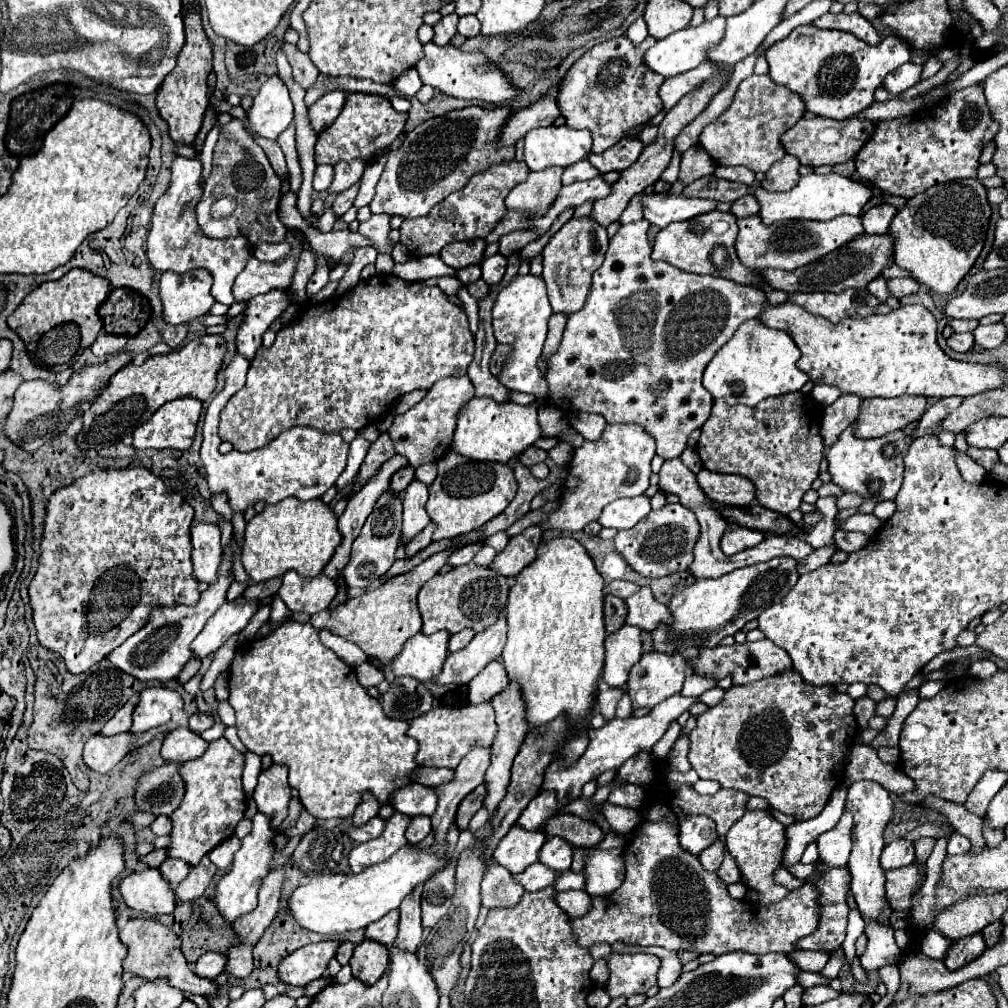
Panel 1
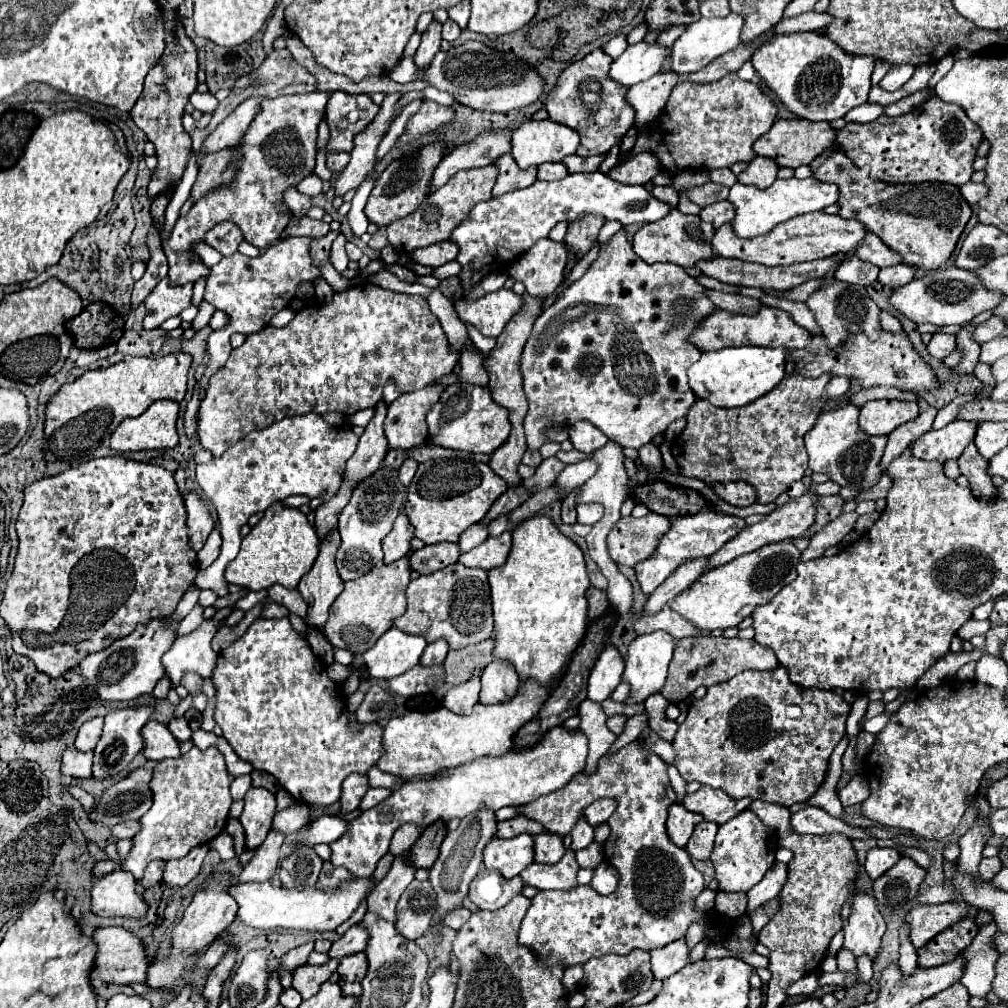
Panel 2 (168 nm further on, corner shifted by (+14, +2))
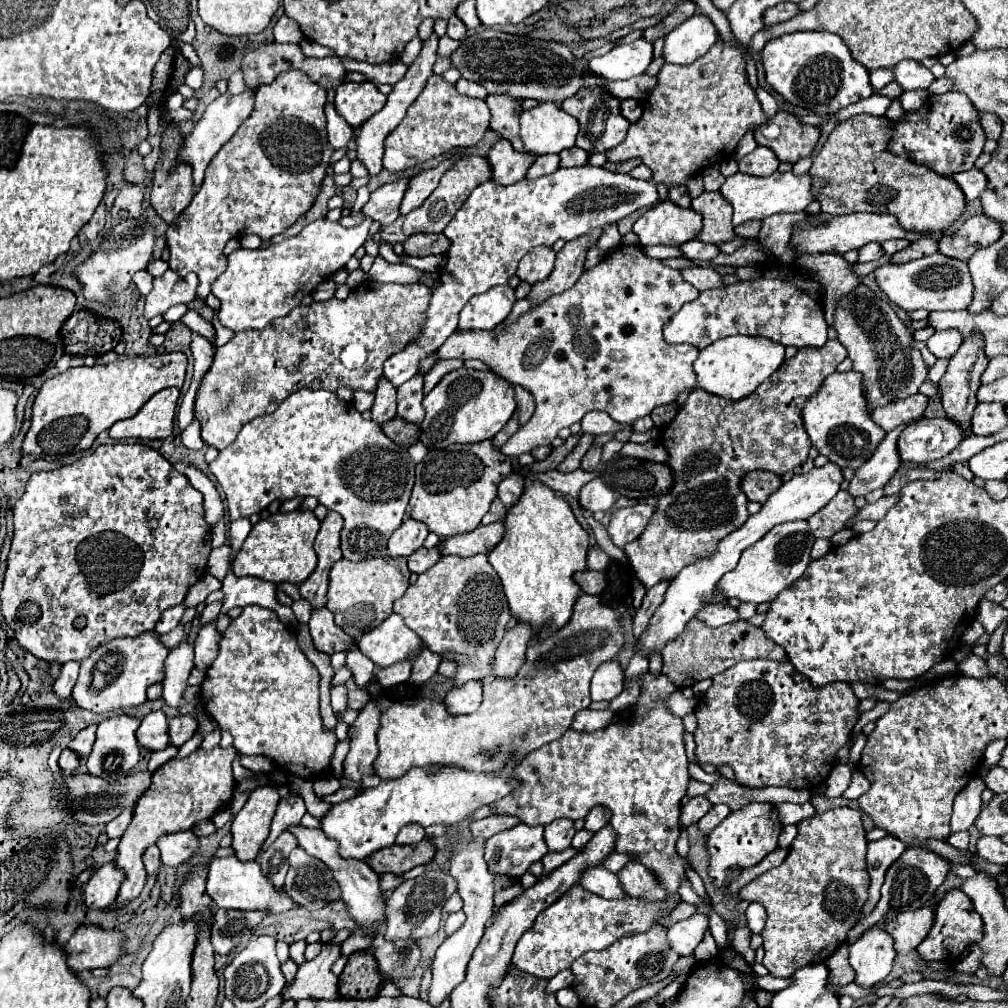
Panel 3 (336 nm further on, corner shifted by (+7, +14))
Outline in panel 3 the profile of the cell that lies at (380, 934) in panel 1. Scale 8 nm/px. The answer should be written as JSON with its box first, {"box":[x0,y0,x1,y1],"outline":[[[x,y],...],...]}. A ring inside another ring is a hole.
{"box":[282,942,340,1000],"outline":[[[324,942],[322,944],[322,952],[310,960],[310,962],[304,962],[300,968],[298,968],[298,974],[294,978],[294,982],[290,986],[286,986],[282,990],[282,996],[288,1000],[304,1000],[304,998],[322,998],[322,1000],[338,1000],[340,994],[338,994],[338,978],[330,972],[332,964],[340,958],[340,944],[332,944],[332,942]]]}

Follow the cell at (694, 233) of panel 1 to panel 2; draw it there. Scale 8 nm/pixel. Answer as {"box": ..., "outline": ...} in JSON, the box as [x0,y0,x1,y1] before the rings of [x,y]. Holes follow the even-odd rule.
{"box":[633,208,715,266],"outline":[[[673,208],[665,218],[641,226],[635,236],[633,236],[633,250],[635,254],[645,260],[647,264],[655,262],[671,262],[677,266],[695,266],[699,260],[713,258],[715,254],[711,252],[711,238],[715,230],[711,224],[703,222],[699,216],[687,216]]]}

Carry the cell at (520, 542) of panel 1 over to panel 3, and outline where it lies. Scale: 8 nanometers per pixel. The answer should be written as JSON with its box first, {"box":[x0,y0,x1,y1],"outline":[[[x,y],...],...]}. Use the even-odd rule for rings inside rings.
{"box":[442,522,506,556],"outline":[[[504,522],[478,526],[476,530],[464,534],[464,536],[446,538],[442,554],[456,554],[456,556],[488,554],[504,538],[504,532],[506,532]]]}

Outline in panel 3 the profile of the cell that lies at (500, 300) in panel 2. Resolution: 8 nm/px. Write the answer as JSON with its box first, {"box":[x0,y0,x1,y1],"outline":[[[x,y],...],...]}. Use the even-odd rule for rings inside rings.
{"box":[384,166,658,388],"outline":[[[604,166],[558,168],[548,176],[524,178],[510,186],[502,186],[494,180],[476,186],[450,224],[444,228],[444,234],[450,238],[452,246],[446,254],[448,264],[444,270],[440,270],[440,288],[432,292],[424,332],[414,344],[384,362],[384,376],[392,382],[394,388],[410,380],[416,374],[418,362],[438,350],[456,330],[456,326],[460,330],[496,328],[510,314],[516,302],[514,288],[508,286],[508,278],[516,274],[520,258],[530,248],[540,244],[552,246],[558,238],[578,238],[592,228],[618,222],[624,216],[640,208],[650,208],[658,202],[658,190],[650,180],[638,180],[630,174],[610,172]]]}

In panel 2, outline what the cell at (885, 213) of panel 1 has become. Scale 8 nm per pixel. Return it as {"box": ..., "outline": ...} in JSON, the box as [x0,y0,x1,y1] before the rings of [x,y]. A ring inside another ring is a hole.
{"box":[857,232,901,268],"outline":[[[867,232],[863,244],[857,248],[857,256],[865,262],[873,262],[879,268],[891,266],[891,264],[899,264],[901,256],[893,250],[889,250],[873,232]]]}

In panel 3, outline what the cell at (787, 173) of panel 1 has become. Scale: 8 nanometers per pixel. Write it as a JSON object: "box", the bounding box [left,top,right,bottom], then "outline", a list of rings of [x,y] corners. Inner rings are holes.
{"box":[740,146,780,176],"outline":[[[758,146],[752,154],[744,156],[740,162],[740,172],[742,174],[752,174],[752,176],[770,176],[780,160],[776,158],[776,154],[772,154],[770,148],[764,148],[764,146]]]}

